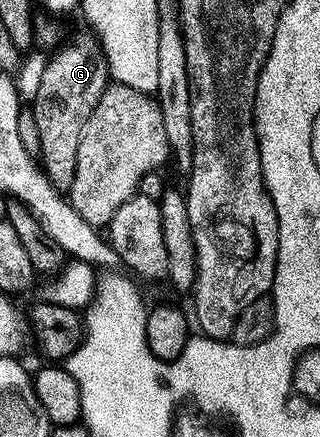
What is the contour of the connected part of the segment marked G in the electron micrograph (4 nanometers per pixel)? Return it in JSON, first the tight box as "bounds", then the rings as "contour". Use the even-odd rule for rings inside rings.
{"bounds":[31,32,111,191],"contour":[[[92,32],[77,33],[70,45],[63,45],[46,63],[31,103],[35,128],[39,131],[39,164],[47,180],[58,191],[68,191],[71,187],[75,159],[79,159],[79,134],[83,132],[83,123],[87,123],[91,111],[95,111],[99,95],[103,95],[105,86],[111,81],[108,61],[100,41]]]}

